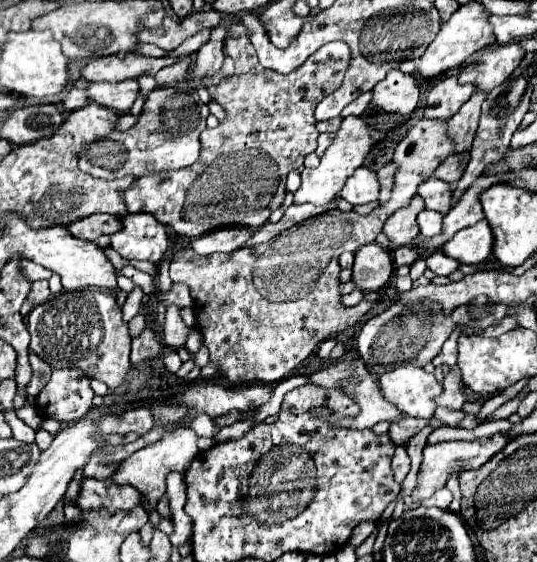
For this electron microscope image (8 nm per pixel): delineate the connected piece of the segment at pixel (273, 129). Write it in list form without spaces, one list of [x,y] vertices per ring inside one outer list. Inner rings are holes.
[[[240,20],[230,24],[224,52],[234,60],[236,72],[222,78],[218,84],[206,86],[206,90],[210,98],[226,110],[226,118],[220,120],[216,128],[202,130],[198,160],[180,170],[150,172],[136,178],[124,192],[128,212],[148,212],[162,224],[172,226],[174,232],[188,238],[196,238],[228,224],[258,228],[270,218],[270,214],[284,202],[286,174],[302,166],[304,156],[316,150],[318,130],[314,108],[326,94],[340,86],[350,58],[346,42],[330,42],[316,50],[304,66],[290,74],[278,74],[260,66],[254,46],[248,40],[247,28]],[[260,154],[272,162],[272,186],[276,186],[276,190],[272,190],[272,198],[268,198],[264,206],[256,204],[256,218],[218,216],[222,212],[234,212],[236,206],[226,210],[196,208],[196,194],[260,194]]]

